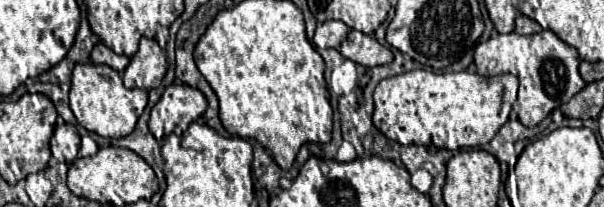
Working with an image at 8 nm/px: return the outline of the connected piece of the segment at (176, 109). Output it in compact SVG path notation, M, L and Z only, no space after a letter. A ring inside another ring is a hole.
M172 84L164 90L158 104L150 112L148 127L161 141L168 134L184 132L206 110L206 98L200 90Z

